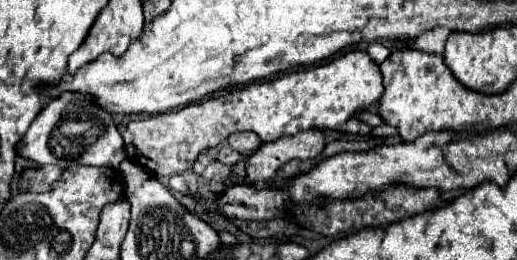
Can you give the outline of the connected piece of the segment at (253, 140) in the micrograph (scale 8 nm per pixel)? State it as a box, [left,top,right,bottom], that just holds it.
[228,132,260,152]

